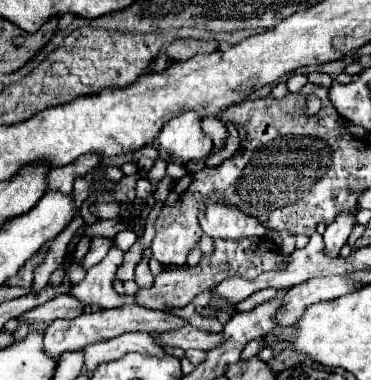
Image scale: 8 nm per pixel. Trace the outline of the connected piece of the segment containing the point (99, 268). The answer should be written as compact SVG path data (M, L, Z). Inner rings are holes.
M114 245L110 247L108 255L88 269L86 279L80 281L78 285L72 285L70 295L76 297L84 305L98 305L98 307L120 307L120 305L136 303L134 296L118 295L112 287L112 281L116 277L118 267L122 265L122 251Z

